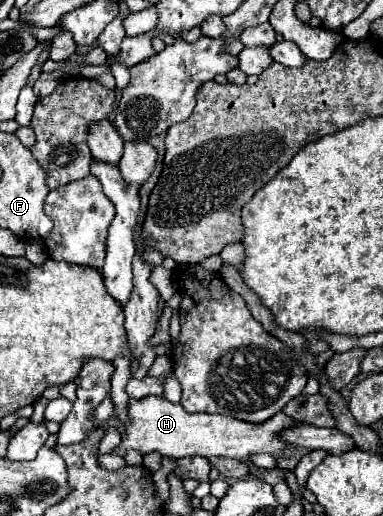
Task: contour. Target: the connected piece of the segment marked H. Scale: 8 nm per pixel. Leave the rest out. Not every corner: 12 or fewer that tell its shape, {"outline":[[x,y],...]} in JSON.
{"outline":[[129,398],[113,450],[171,458],[271,454],[283,412],[261,424]]}

